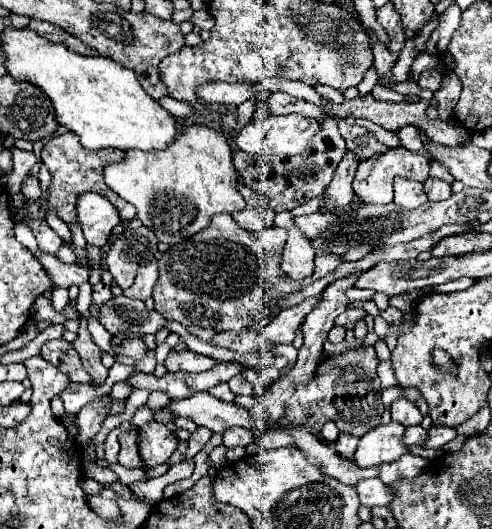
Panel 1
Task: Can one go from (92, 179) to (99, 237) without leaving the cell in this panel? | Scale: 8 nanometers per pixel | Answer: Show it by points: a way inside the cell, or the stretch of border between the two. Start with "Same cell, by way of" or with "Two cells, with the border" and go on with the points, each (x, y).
Two cells, with the border (77, 223), (77, 197), (79, 197), (81, 193), (87, 191), (99, 193), (99, 195), (105, 196), (119, 210), (121, 223)

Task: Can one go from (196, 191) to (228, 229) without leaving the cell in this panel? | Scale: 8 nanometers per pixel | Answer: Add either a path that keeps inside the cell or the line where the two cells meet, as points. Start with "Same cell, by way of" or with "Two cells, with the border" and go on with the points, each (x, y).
Two cells, with the border (170, 246), (189, 239), (189, 237), (196, 235), (199, 231), (204, 231), (211, 224), (213, 215), (217, 213), (232, 214)

